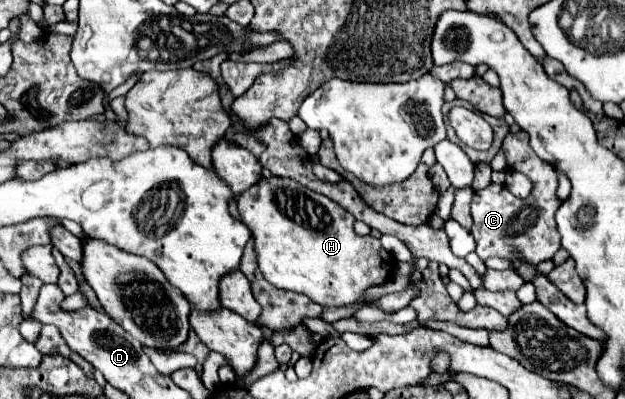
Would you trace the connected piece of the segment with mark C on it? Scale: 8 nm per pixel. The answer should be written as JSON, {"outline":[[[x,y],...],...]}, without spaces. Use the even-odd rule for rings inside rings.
{"outline":[[[525,131],[509,133],[503,141],[503,151],[505,151],[509,169],[521,171],[523,175],[531,179],[533,183],[531,199],[517,199],[509,195],[507,189],[495,183],[491,183],[483,191],[477,191],[471,201],[471,217],[473,217],[471,235],[475,237],[475,243],[477,243],[475,253],[481,259],[489,259],[489,257],[511,259],[513,257],[511,253],[517,251],[525,263],[537,265],[541,261],[551,259],[555,251],[561,247],[557,223],[555,223],[555,211],[561,205],[557,197],[555,167],[537,157],[537,153],[529,147],[529,135]]]}

